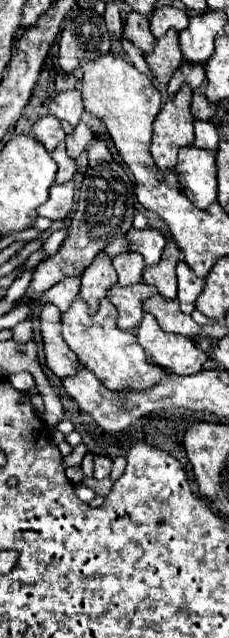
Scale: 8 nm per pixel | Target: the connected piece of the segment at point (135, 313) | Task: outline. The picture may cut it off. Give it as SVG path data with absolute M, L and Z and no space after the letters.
M144 282L138 284L130 284L130 286L120 286L114 284L108 290L108 298L110 302L116 306L118 310L118 326L122 330L136 330L144 312L142 312L142 302L150 296L158 294L158 290L154 286L148 286Z

